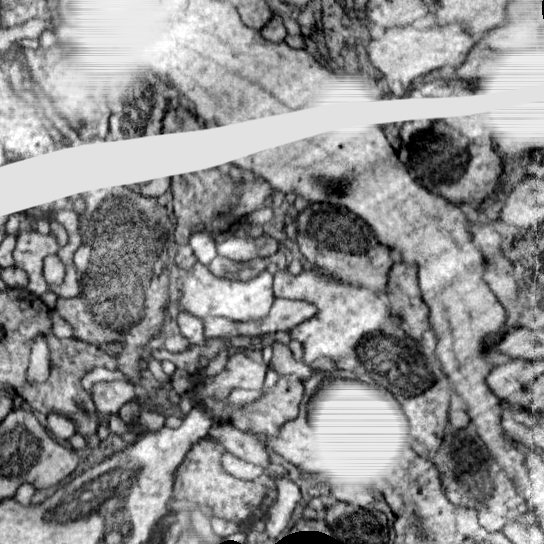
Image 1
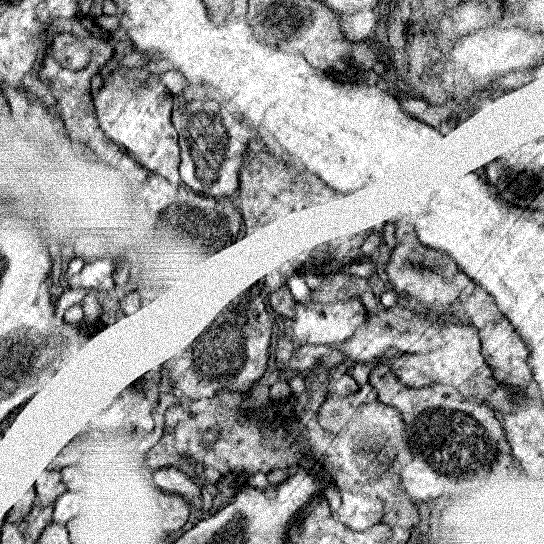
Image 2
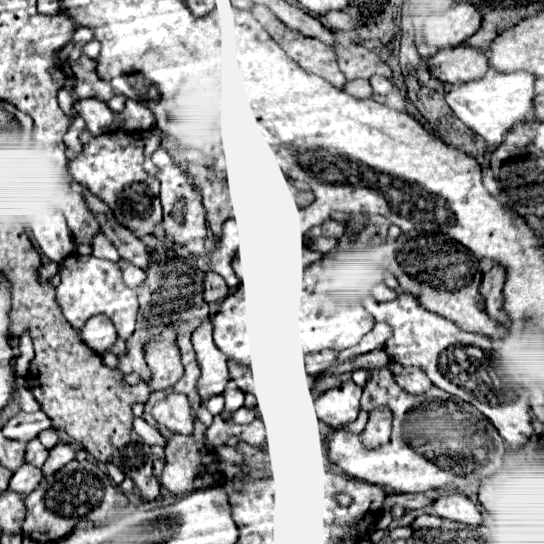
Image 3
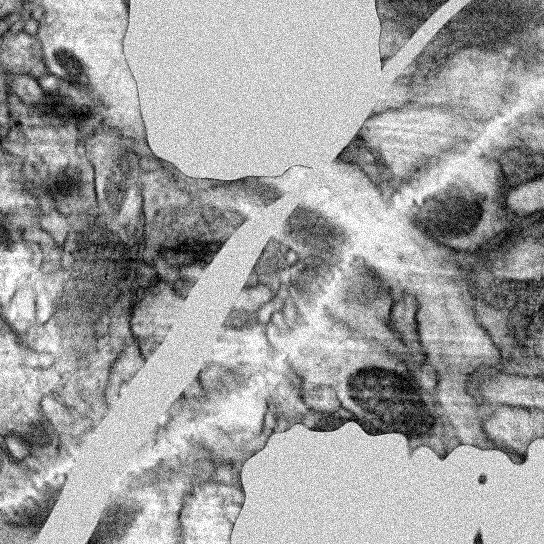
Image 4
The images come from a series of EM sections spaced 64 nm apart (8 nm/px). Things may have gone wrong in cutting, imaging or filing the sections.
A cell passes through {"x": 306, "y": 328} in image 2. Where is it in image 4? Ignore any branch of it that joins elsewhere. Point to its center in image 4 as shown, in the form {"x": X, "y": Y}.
{"x": 164, "y": 316}

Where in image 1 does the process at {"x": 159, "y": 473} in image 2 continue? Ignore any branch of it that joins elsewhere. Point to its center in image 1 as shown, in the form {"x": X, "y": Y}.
{"x": 64, "y": 428}

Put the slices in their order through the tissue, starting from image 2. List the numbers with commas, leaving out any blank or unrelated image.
2, 1, 4, 3

